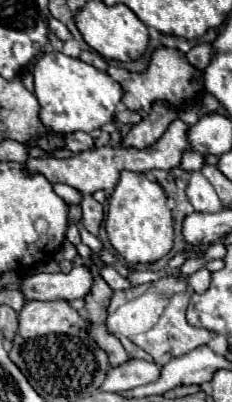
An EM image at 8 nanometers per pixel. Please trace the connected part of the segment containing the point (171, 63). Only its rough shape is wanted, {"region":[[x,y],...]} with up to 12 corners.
{"region":[[154,49],[146,71],[108,67],[122,103],[180,111],[204,95],[200,69],[178,49]]}

